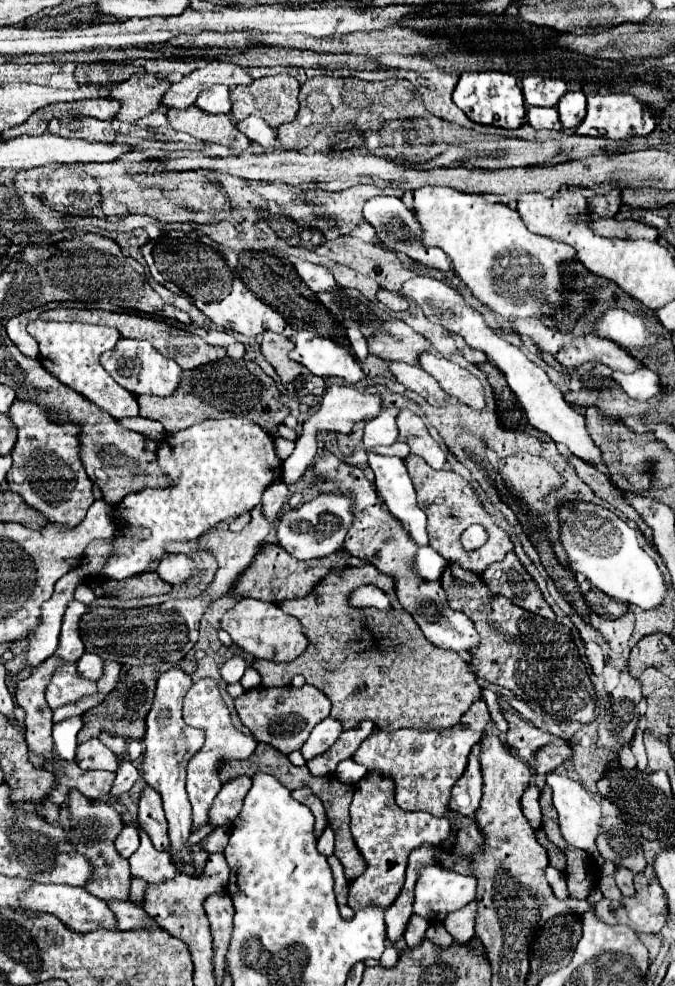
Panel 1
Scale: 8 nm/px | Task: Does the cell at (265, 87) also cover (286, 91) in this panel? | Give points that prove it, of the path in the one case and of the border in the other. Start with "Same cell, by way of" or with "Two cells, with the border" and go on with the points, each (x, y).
Same cell, by way of (283, 79)

